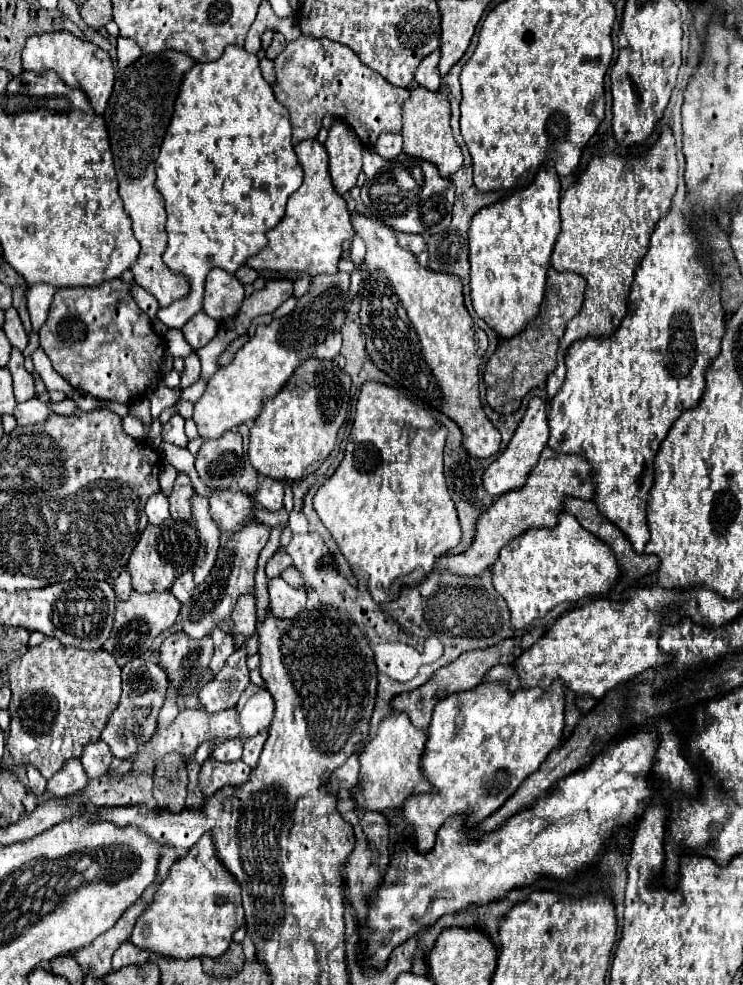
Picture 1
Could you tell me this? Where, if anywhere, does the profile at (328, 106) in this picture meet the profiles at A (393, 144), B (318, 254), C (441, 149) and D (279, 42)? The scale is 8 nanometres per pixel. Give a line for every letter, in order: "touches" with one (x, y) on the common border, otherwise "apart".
A: touches (381, 133)
B: touches (304, 139)
C: touches (401, 110)
D: touches (280, 52)

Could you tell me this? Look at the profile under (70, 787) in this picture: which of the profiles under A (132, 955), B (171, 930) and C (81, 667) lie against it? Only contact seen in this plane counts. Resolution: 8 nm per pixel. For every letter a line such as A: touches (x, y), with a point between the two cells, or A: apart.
A: apart
B: apart
C: touches (63, 767)

